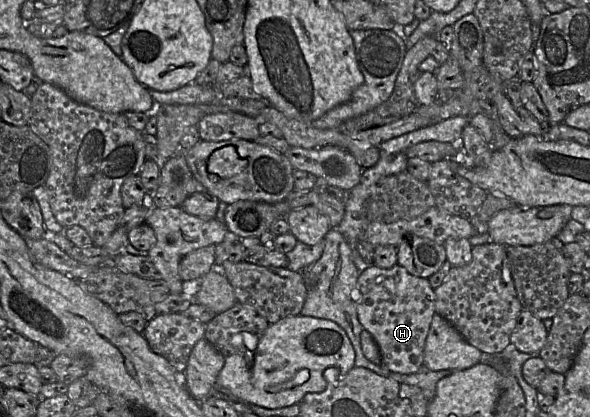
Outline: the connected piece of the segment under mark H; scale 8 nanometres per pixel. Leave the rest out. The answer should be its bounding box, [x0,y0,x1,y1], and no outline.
[354,264,436,373]

